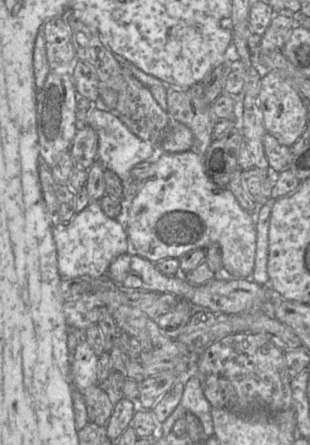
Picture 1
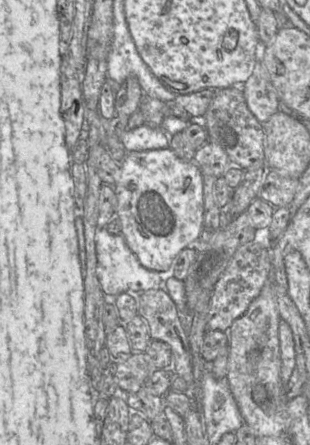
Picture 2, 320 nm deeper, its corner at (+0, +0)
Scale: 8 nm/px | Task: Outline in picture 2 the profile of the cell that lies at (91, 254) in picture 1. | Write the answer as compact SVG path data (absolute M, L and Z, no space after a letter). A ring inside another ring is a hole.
M98 228L95 233L97 254L97 276L100 286L108 299L129 292L139 295L155 289L164 289L169 273L150 271L144 268L130 250L124 237L110 234L106 228Z

